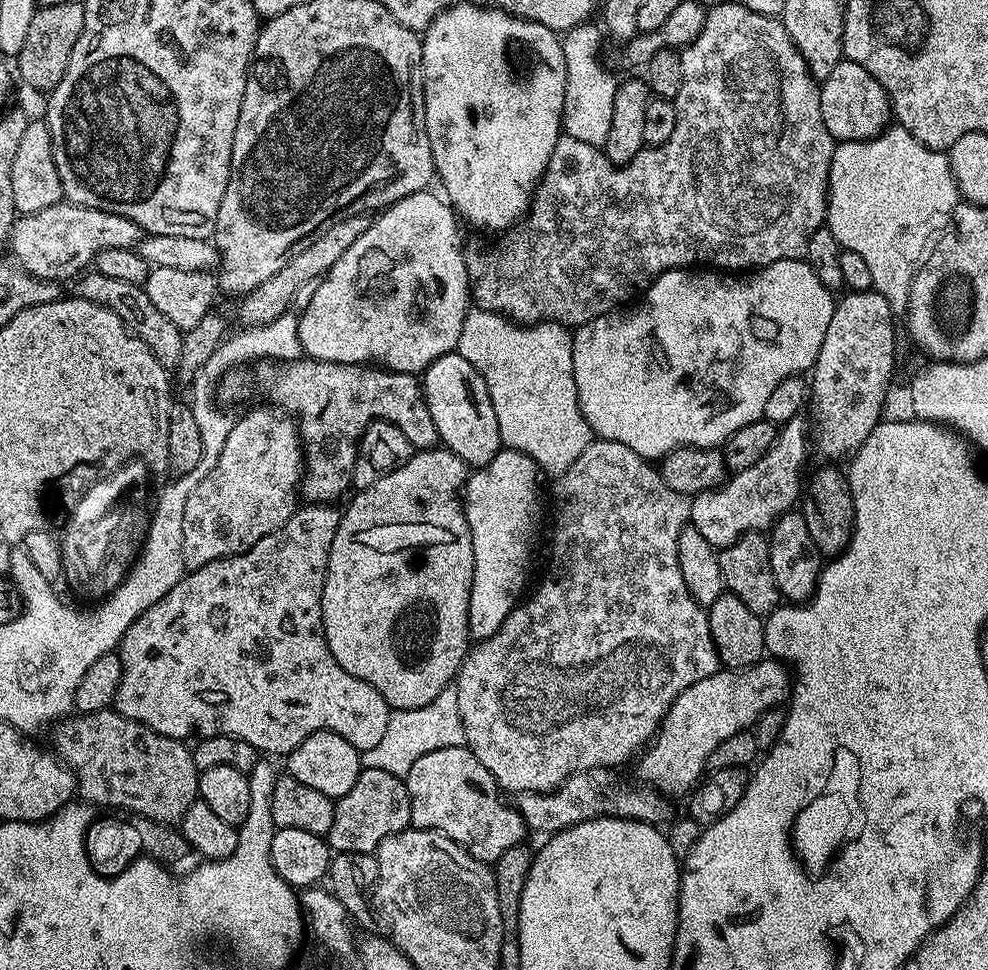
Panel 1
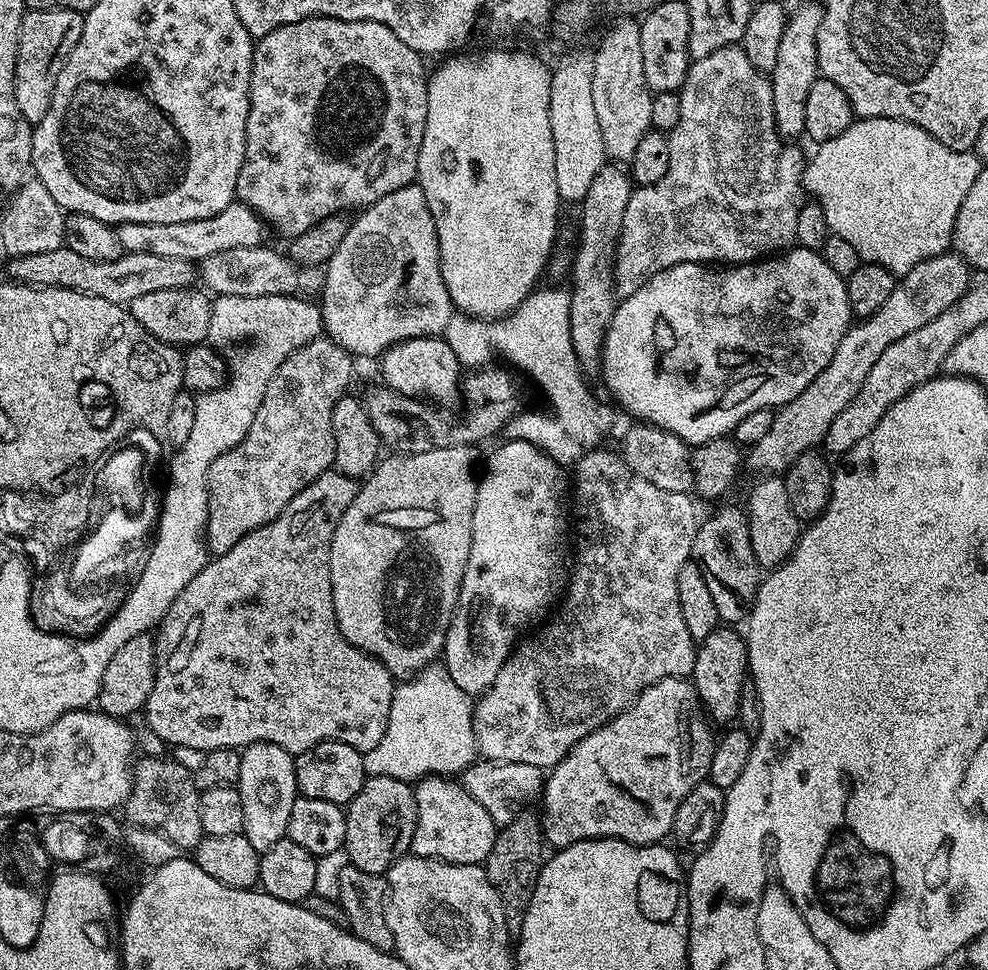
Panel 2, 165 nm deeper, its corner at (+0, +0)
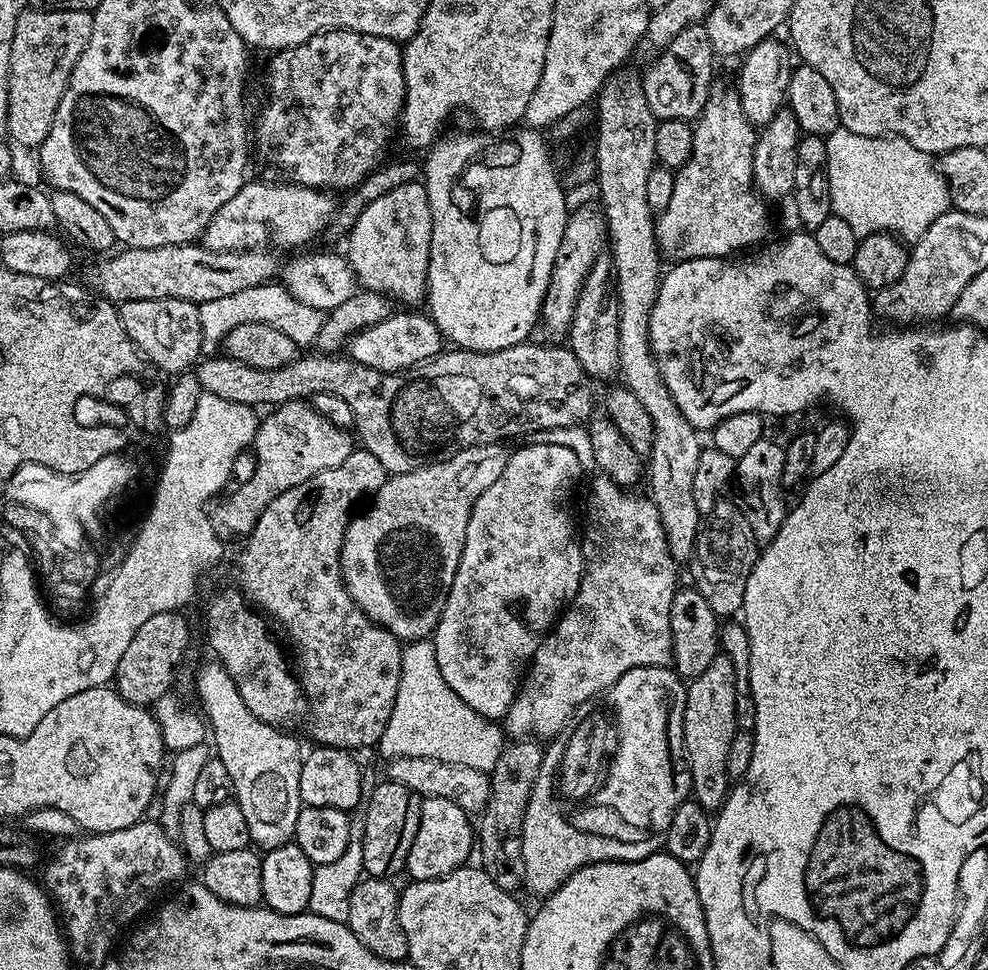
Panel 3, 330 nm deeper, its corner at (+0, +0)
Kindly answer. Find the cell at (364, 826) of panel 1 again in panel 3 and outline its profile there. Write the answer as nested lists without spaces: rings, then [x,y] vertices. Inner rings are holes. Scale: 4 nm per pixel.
[[[383,783],[373,790],[372,797],[370,792],[362,808],[364,830],[359,833],[362,862],[369,877],[396,878],[399,872],[405,871],[410,846],[414,846],[414,834],[418,834],[421,797],[401,784]]]

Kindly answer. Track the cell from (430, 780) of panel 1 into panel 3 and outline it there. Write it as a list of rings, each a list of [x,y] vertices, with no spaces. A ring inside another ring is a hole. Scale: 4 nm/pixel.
[[[425,796],[420,801],[420,821],[418,834],[414,834],[414,846],[410,854],[406,872],[412,880],[437,880],[469,863],[468,855],[474,852],[474,824],[469,813],[463,812],[457,804],[446,798]]]

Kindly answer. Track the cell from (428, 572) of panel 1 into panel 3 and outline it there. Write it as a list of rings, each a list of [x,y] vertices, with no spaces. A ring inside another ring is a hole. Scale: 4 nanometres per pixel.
[[[504,442],[470,446],[447,456],[445,460],[435,460],[433,464],[423,464],[409,472],[389,475],[371,497],[372,505],[361,516],[359,513],[349,520],[340,555],[344,585],[353,602],[375,624],[390,630],[397,640],[423,640],[435,633],[462,558],[470,514],[478,498],[487,488],[494,486],[498,474],[506,468],[510,455],[508,447]]]

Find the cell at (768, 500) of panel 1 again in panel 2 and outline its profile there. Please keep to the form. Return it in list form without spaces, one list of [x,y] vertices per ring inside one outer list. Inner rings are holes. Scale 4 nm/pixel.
[[[948,250],[943,255],[926,258],[909,273],[899,277],[894,294],[882,302],[879,310],[849,327],[842,342],[838,342],[838,350],[834,350],[834,358],[830,358],[822,374],[818,374],[818,378],[814,378],[814,382],[810,382],[802,394],[787,401],[776,412],[774,422],[770,422],[770,431],[747,449],[747,467],[749,464],[759,474],[783,474],[803,452],[811,452],[823,445],[831,422],[858,394],[882,352],[891,343],[921,329],[944,310],[954,306],[970,287],[968,272],[970,265],[963,256]]]

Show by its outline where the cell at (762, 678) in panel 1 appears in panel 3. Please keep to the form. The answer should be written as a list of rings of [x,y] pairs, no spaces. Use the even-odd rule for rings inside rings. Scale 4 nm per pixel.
[[[671,667],[635,668],[607,692],[581,704],[564,731],[551,737],[522,822],[525,889],[547,898],[582,866],[603,860],[644,860],[661,851],[674,810],[692,791],[692,773],[682,770],[687,693],[685,681]]]

